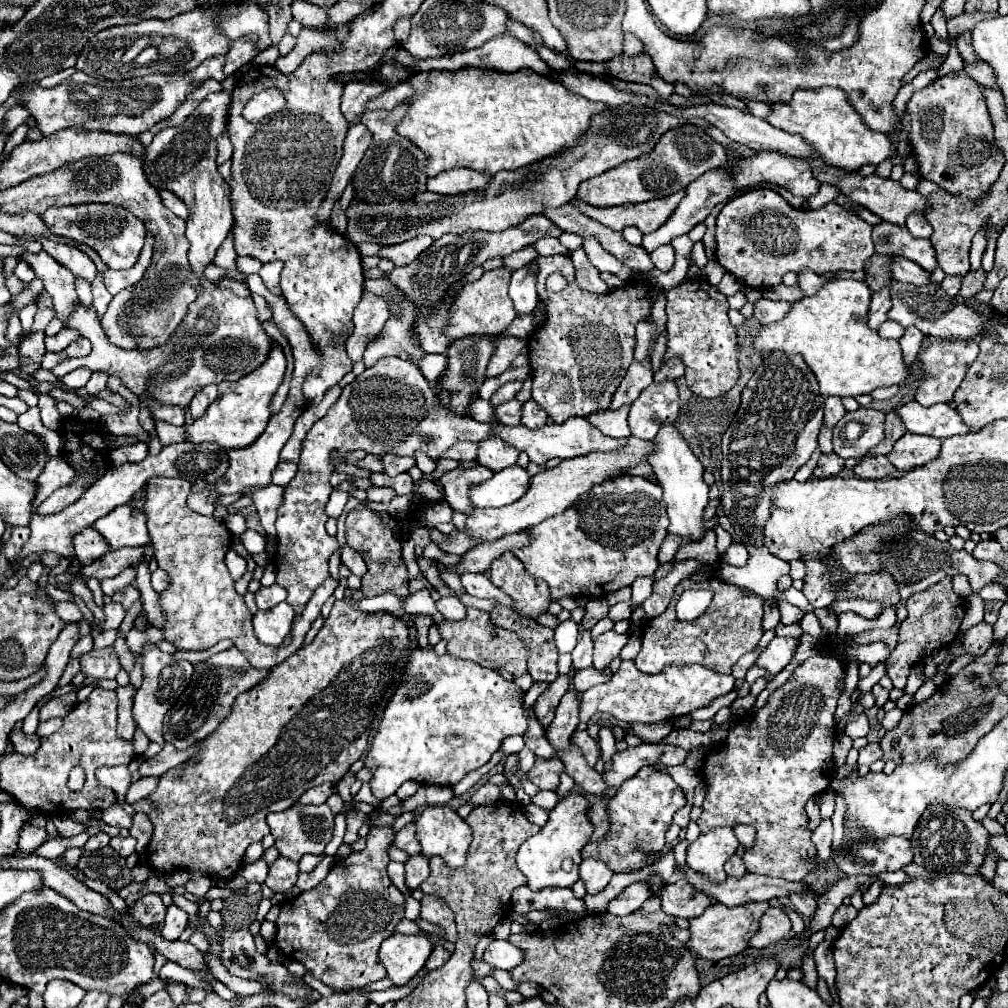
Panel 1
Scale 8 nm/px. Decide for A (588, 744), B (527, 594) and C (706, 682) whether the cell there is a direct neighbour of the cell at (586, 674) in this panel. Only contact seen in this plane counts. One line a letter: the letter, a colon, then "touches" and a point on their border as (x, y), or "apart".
A: apart
B: apart
C: touches (596, 684)

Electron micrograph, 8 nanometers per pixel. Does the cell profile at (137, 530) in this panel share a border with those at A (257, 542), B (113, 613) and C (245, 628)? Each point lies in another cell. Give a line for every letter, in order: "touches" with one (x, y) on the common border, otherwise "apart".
A: apart
B: apart
C: touches (146, 526)

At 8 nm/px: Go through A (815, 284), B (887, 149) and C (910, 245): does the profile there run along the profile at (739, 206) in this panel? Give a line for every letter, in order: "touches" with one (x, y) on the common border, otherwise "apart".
A: touches (812, 271)
B: apart
C: touches (872, 240)

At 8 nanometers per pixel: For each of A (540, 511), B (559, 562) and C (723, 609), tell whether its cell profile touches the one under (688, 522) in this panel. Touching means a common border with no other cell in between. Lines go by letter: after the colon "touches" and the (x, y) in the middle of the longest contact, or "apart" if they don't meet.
A: touches (653, 451)
B: touches (665, 506)
C: apart

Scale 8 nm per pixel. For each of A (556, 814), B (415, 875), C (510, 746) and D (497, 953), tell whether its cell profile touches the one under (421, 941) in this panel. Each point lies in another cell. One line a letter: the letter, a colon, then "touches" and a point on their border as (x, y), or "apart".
A: apart
B: apart
C: apart
D: apart

